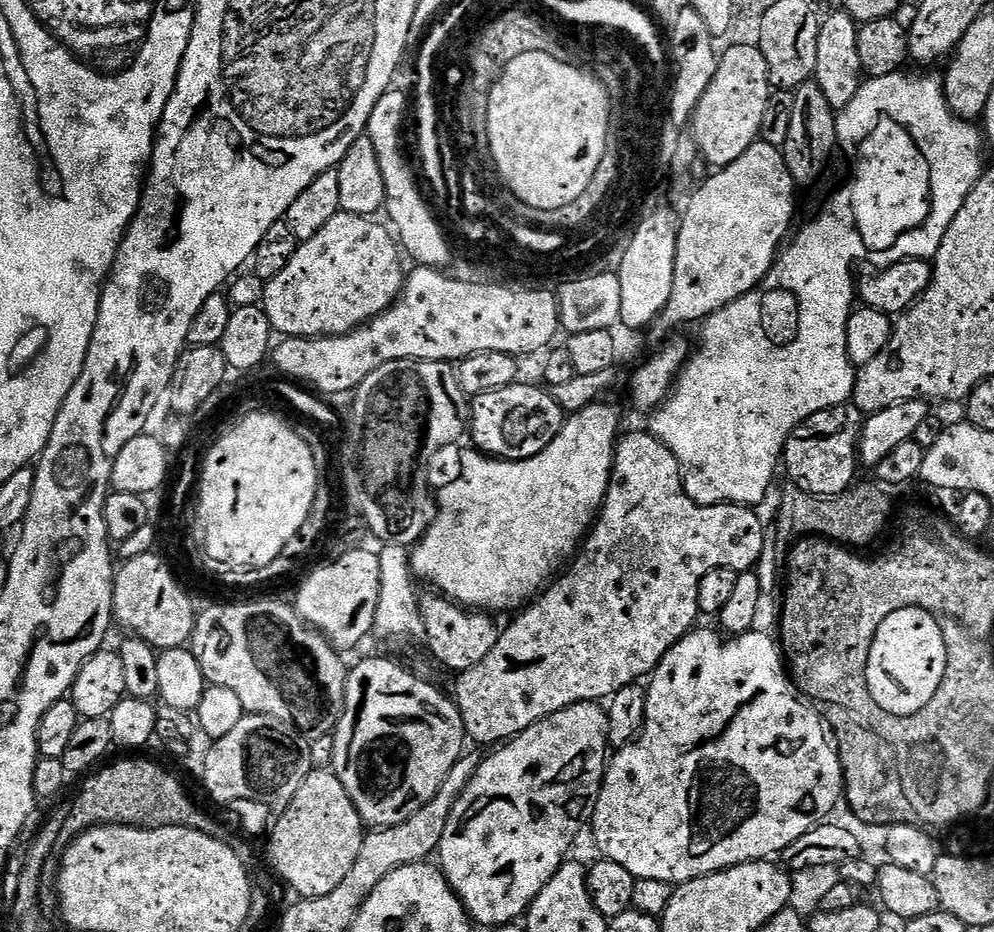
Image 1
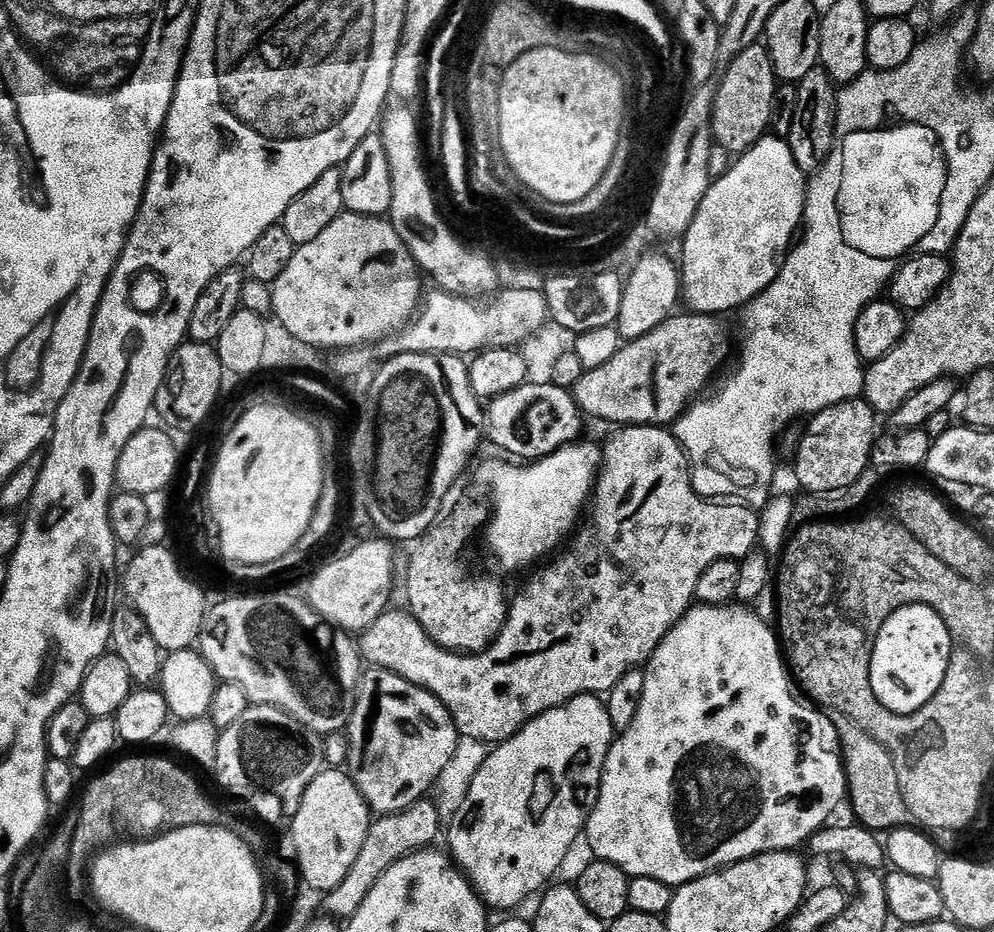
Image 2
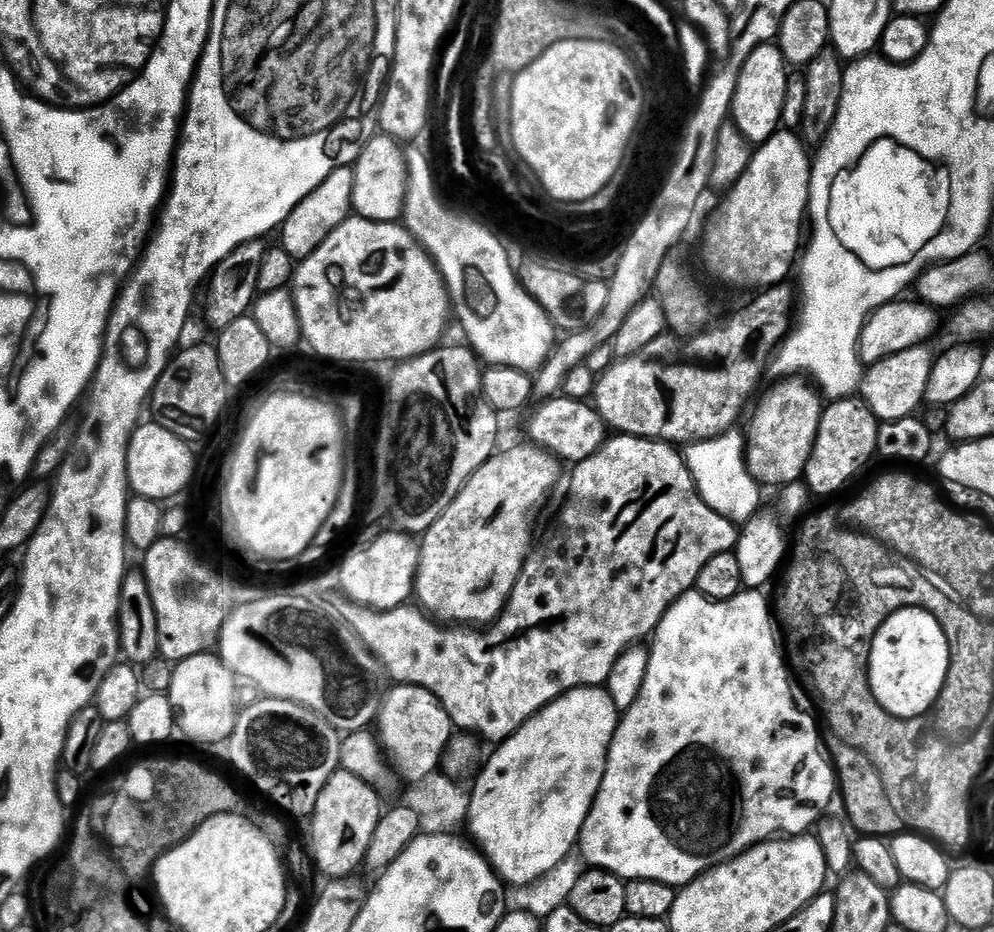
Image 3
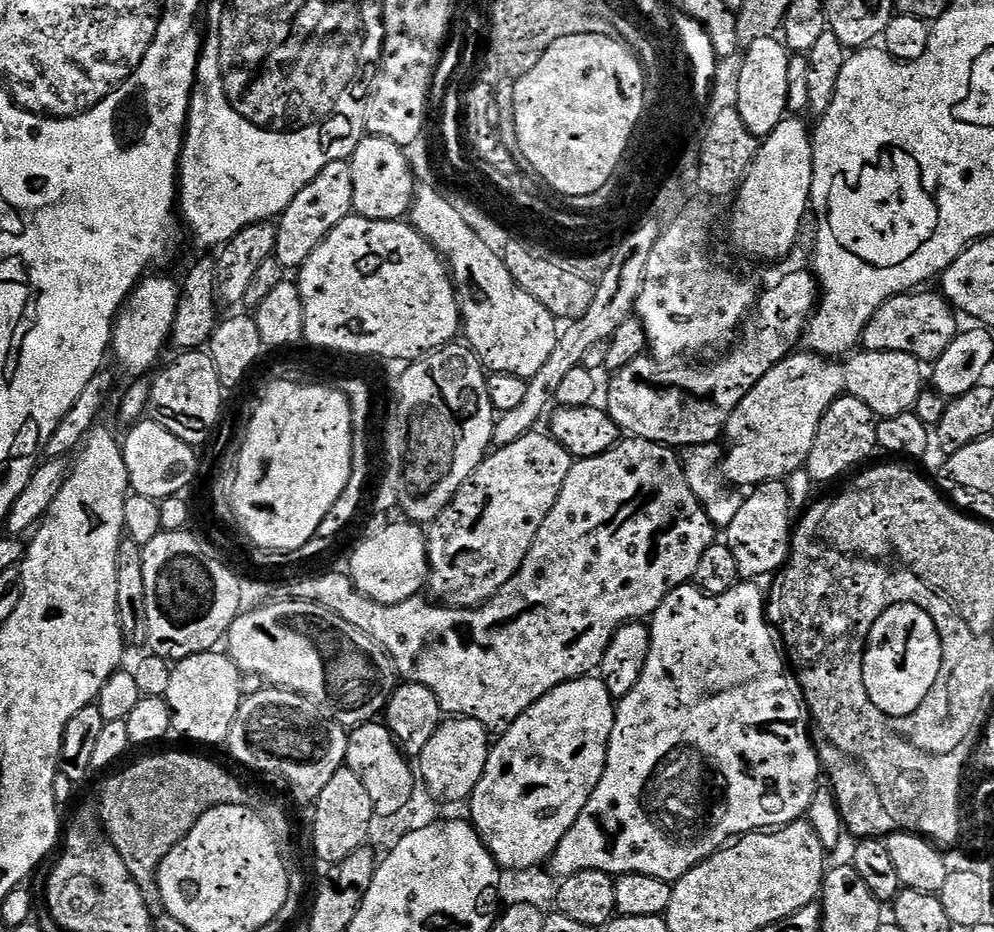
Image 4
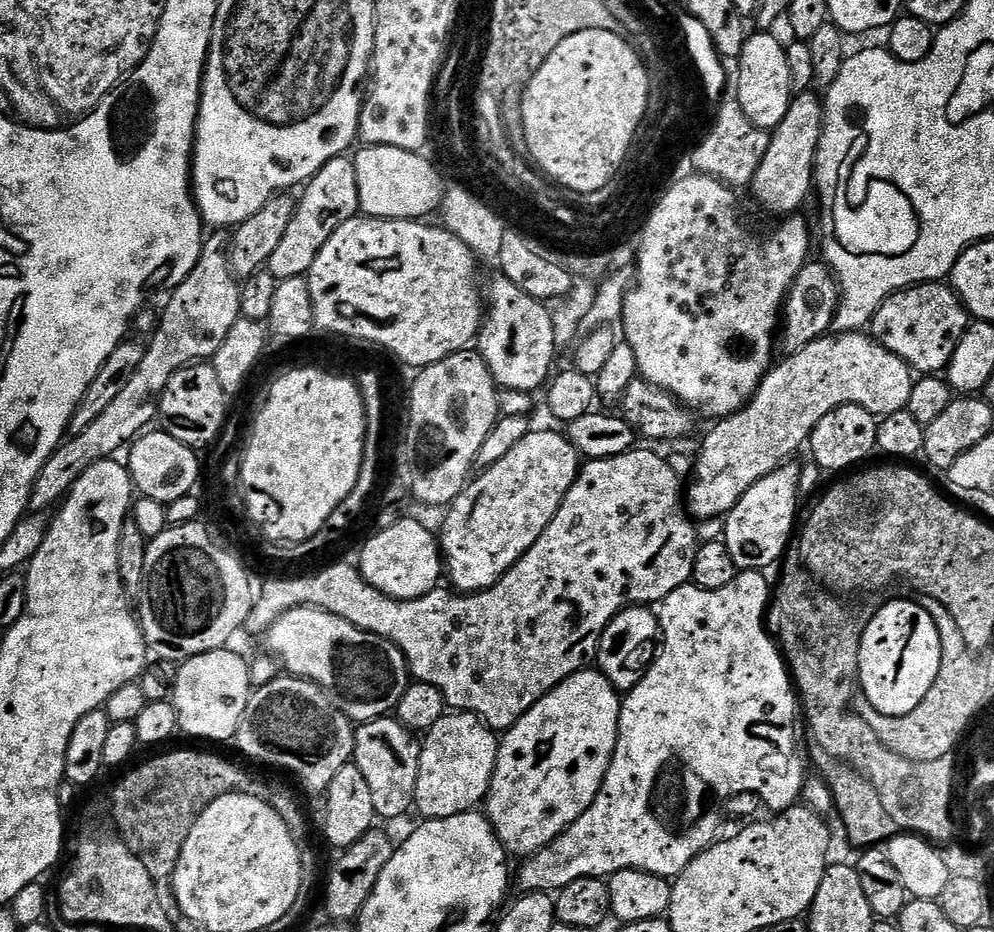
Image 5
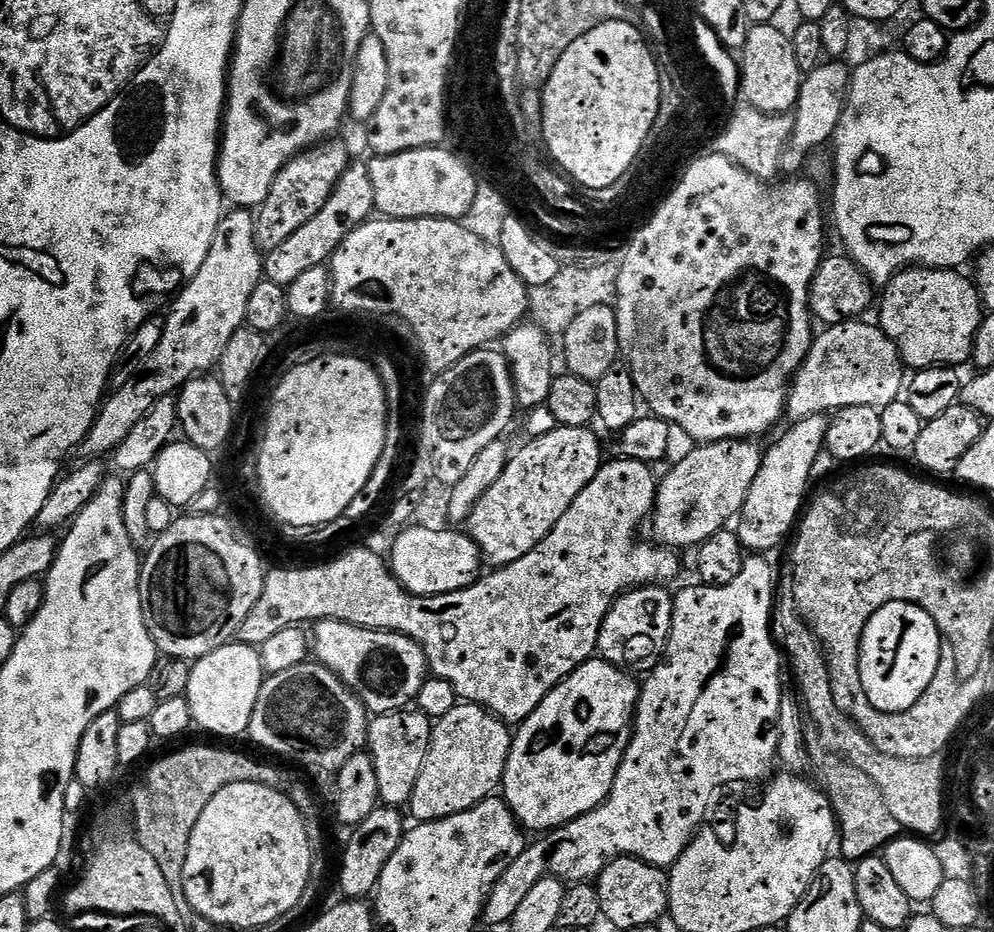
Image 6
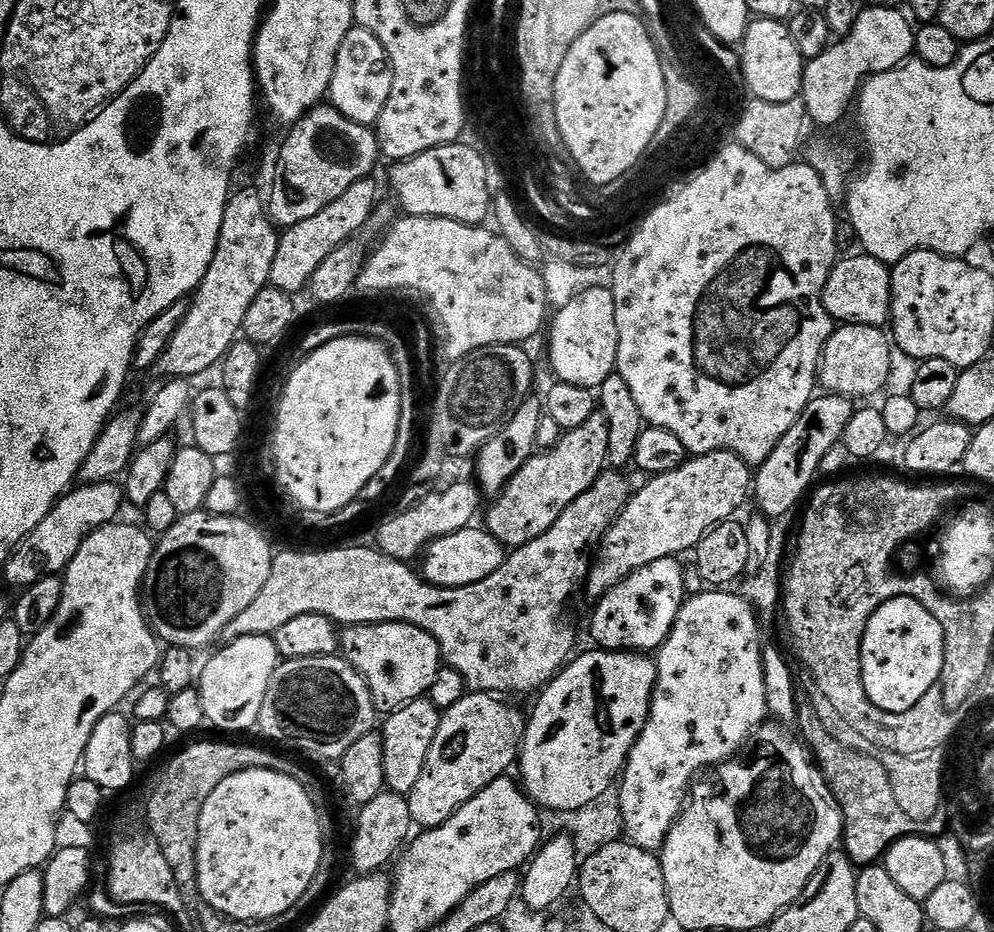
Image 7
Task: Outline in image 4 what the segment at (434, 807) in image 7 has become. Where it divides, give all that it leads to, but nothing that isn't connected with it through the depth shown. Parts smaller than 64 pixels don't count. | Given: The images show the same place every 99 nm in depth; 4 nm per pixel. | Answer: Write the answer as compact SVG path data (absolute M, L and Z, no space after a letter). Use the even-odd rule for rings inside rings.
M448 718L441 723L439 730L434 734L434 738L430 738L430 742L418 754L418 760L420 760L418 772L422 777L423 785L437 800L441 802L464 802L475 793L481 778L484 777L485 770L488 769L488 753L490 751L488 736L490 736L489 729L477 720Z

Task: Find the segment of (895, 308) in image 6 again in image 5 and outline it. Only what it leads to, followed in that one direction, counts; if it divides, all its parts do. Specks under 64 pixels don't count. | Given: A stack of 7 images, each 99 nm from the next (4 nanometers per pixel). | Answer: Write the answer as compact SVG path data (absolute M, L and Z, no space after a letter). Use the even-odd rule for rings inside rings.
M944 282L914 284L910 288L903 288L889 296L874 317L875 335L880 343L920 374L940 374L947 369L952 363L956 347L968 331L969 323L968 309Z

